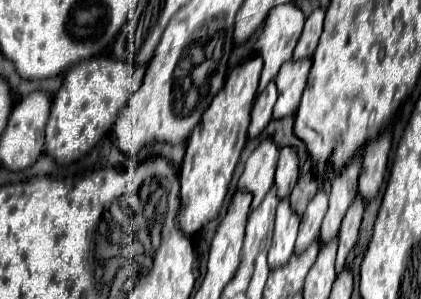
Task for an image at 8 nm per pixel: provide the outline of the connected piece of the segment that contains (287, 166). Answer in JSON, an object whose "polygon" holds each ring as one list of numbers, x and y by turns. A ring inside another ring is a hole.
{"polygon":[[292,146,280,148,280,160,276,168,276,190,280,198,286,198,292,192,292,186,298,180,298,156]]}

